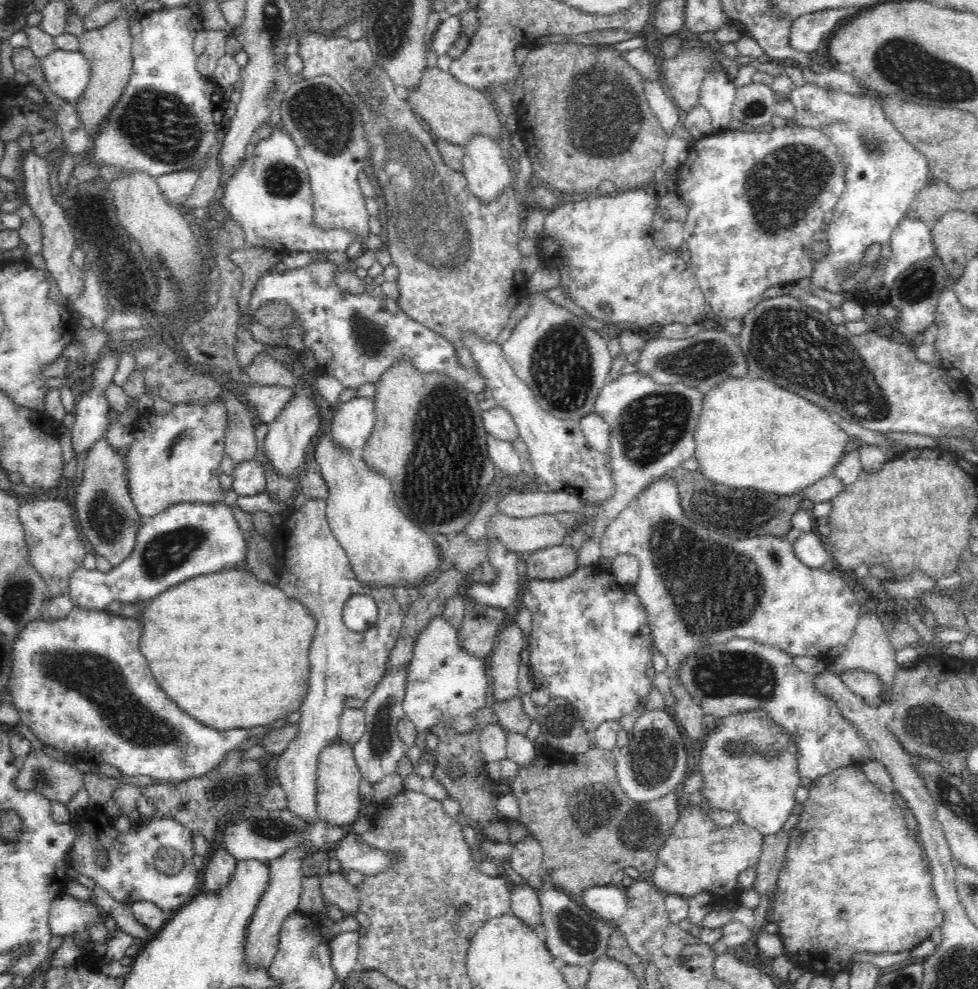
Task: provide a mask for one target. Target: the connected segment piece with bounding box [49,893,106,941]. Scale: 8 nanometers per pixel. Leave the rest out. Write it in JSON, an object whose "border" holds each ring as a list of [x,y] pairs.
{"border":[[[67,893],[53,900],[49,912],[49,925],[54,939],[58,941],[61,937],[82,932],[88,925],[104,923],[105,915],[92,905],[92,901],[76,901]]]}

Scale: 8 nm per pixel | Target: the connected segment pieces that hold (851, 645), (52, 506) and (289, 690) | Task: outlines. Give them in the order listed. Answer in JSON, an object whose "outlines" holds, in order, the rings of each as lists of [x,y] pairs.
{"outlines":[[[[863,597],[860,616],[855,626],[854,635],[842,651],[842,654],[828,661],[829,665],[827,669],[836,676],[840,676],[846,670],[860,670],[880,675],[880,679],[884,683],[884,686],[882,686],[884,687],[882,704],[889,706],[890,692],[893,689],[895,672],[899,669],[899,666],[895,659],[895,650],[890,644],[889,634],[874,609],[875,599],[875,597]]],[[[23,497],[19,505],[19,519],[25,530],[29,557],[33,567],[46,581],[52,596],[69,594],[70,573],[83,566],[86,548],[74,526],[74,508],[66,502],[46,497]]],[[[243,566],[236,569],[221,569],[215,573],[195,576],[168,588],[162,594],[145,603],[139,617],[143,629],[139,649],[150,665],[154,680],[182,711],[194,717],[198,722],[219,730],[248,729],[254,726],[269,726],[274,720],[284,719],[291,712],[296,712],[300,708],[306,696],[306,688],[309,687],[308,654],[315,636],[316,619],[310,613],[309,608],[306,608],[306,605],[302,606],[302,603],[297,600],[288,598],[279,585],[258,581],[258,578]]]]}

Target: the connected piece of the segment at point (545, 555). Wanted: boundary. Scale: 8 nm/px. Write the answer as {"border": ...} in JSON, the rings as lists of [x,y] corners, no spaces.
{"border":[[[569,542],[535,550],[523,556],[526,562],[525,579],[556,580],[568,576],[578,567],[576,558],[578,550]]]}

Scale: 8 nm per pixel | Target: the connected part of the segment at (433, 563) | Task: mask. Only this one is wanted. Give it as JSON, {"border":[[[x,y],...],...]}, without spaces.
{"border":[[[327,432],[321,434],[320,437],[318,444],[316,443],[314,456],[320,464],[320,472],[329,491],[325,499],[326,519],[329,520],[334,537],[350,559],[350,564],[359,582],[372,586],[372,588],[422,584],[428,576],[432,576],[439,569],[440,546],[438,542],[434,542],[430,534],[426,534],[426,531],[414,524],[414,521],[404,516],[400,507],[396,505],[391,482],[384,475],[368,467],[361,454],[344,451]]]}

